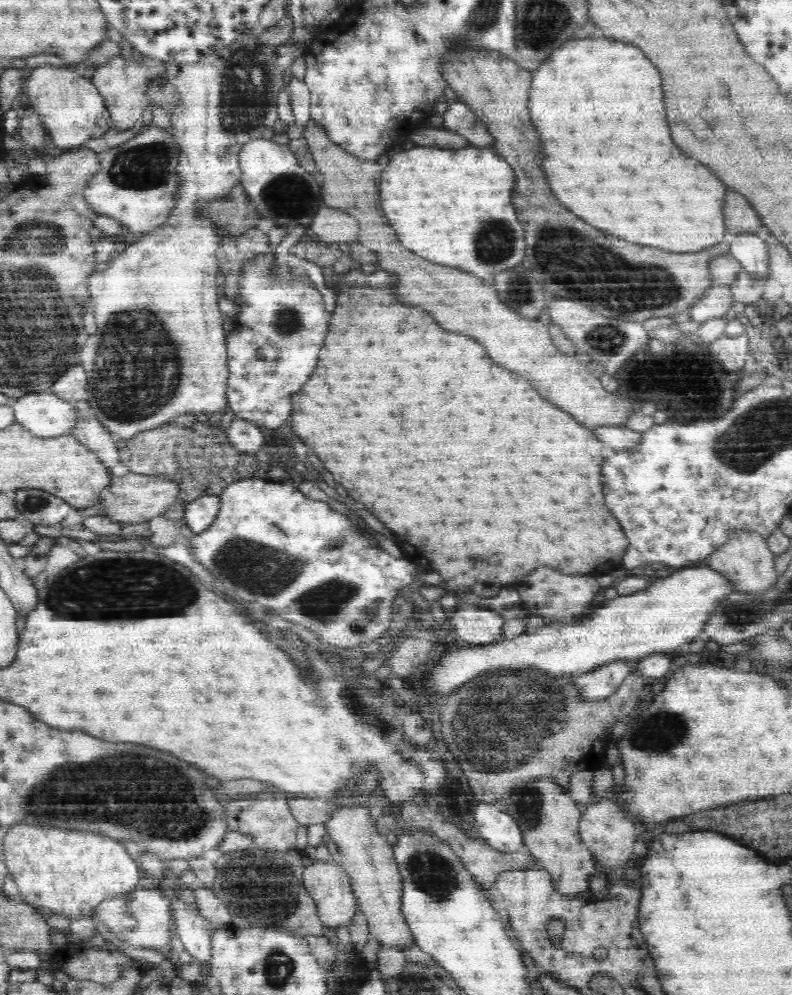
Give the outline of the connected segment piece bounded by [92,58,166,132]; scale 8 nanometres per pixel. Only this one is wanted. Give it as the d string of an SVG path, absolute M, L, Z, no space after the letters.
M112 58L93 72L92 82L96 90L99 90L100 96L104 98L104 104L112 117L113 128L116 128L118 132L127 131L140 121L146 108L151 108L146 90L146 86L150 84L148 80L154 80L156 76L162 76L165 72L165 63L161 63L156 58L144 60L142 64L132 60Z

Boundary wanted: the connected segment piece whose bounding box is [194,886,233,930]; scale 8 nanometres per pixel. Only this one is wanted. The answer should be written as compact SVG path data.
M204 886L194 888L194 897L196 897L197 911L209 921L211 928L218 930L230 926L233 915L211 888Z

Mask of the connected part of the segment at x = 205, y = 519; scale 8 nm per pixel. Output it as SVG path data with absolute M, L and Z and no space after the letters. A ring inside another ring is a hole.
M202 495L192 502L186 502L183 520L194 534L204 532L214 520L220 510L219 495Z

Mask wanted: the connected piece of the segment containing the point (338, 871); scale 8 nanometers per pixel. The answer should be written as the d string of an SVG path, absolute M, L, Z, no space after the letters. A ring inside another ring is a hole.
M337 859L315 860L303 870L302 881L317 906L317 916L324 926L346 925L357 912L350 878Z

